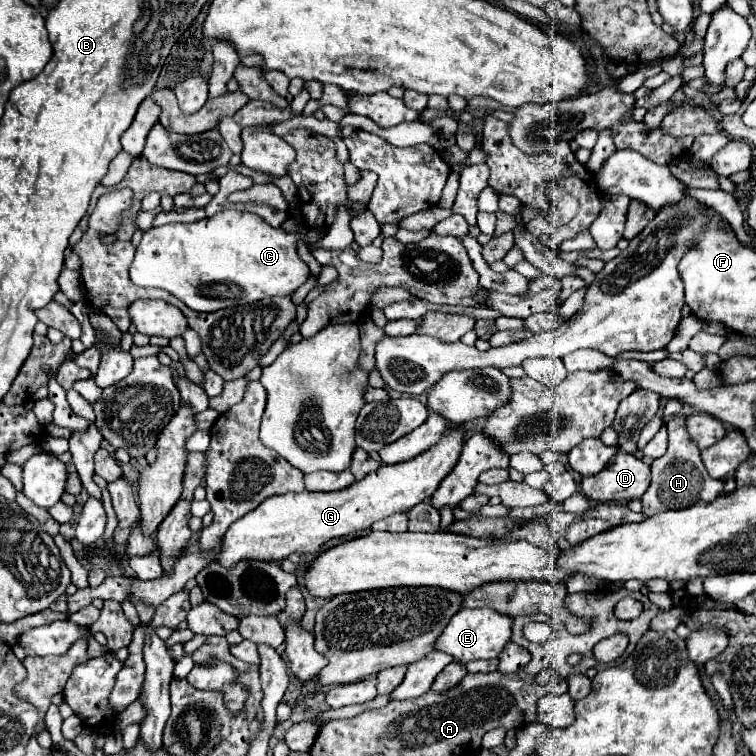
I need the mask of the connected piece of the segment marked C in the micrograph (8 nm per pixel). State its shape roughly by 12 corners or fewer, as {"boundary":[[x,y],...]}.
{"boundary":[[229,209],[145,231],[129,277],[211,313],[289,295],[297,233]]}

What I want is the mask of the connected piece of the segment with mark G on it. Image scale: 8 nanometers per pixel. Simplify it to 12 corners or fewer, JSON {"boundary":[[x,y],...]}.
{"boundary":[[463,431],[331,493],[267,497],[203,555],[281,563],[431,497]]}

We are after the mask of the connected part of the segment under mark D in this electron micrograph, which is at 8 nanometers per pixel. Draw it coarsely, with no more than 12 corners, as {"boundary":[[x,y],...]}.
{"boundary":[[615,453],[603,471],[581,479],[593,501],[639,499],[649,465]]}

